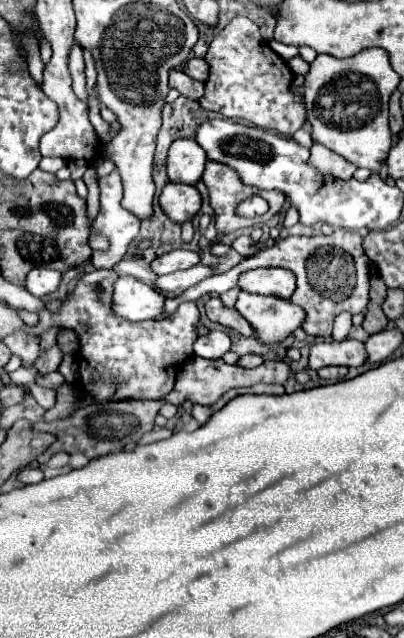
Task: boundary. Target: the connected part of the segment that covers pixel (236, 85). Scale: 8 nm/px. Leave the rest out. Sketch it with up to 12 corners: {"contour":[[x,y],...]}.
{"contour":[[234,17],[204,57],[200,105],[292,135],[306,121],[292,71]]}

